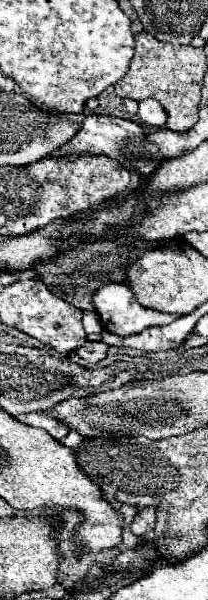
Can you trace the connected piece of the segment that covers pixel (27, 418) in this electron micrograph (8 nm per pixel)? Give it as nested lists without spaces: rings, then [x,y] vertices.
[[[51,410],[45,412],[23,412],[17,416],[19,422],[35,426],[35,428],[43,428],[47,434],[51,434],[55,440],[61,440],[69,434],[67,424],[63,424]]]

